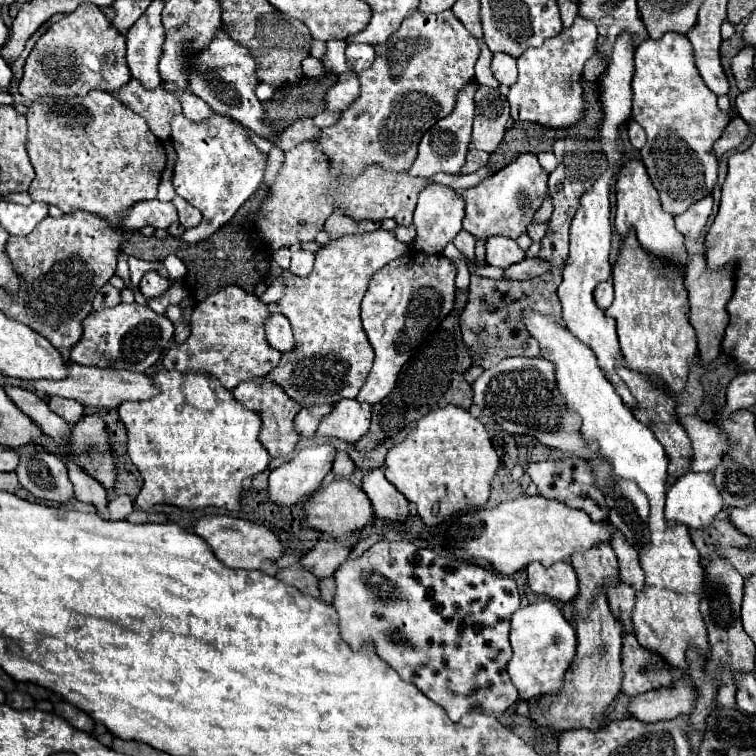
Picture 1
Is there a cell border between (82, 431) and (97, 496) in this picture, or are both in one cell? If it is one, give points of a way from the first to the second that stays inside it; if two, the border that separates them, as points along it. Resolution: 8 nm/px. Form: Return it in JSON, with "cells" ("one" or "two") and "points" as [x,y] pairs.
{"cells":"two","points":[[64,451],[68,452],[68,455],[80,466],[82,471],[91,475],[92,479],[96,479],[107,490]]}

